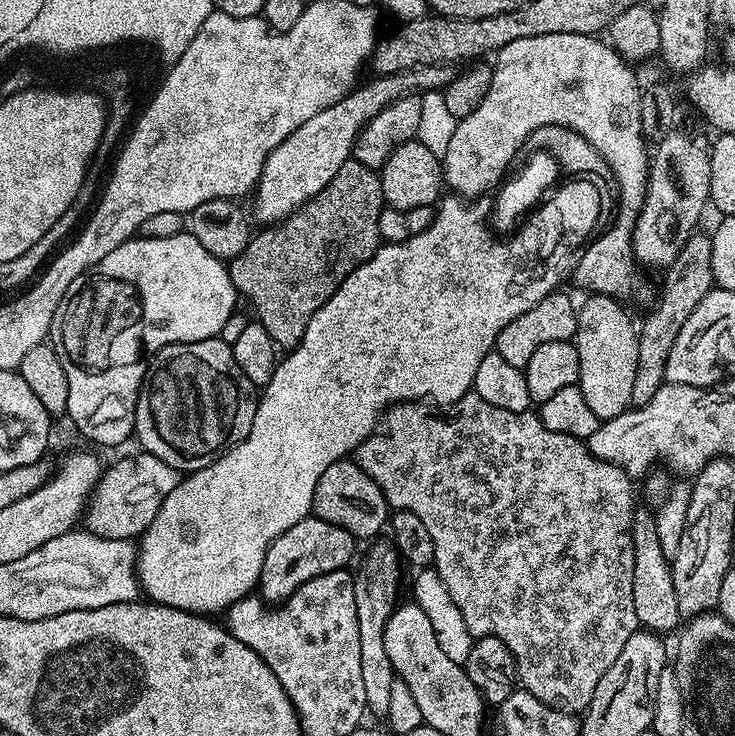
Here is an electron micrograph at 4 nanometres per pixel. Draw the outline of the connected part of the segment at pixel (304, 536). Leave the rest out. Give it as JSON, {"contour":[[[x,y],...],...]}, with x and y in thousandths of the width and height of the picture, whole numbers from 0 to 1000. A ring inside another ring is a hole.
{"contour":[[[423,698],[411,709],[400,709],[395,720],[378,726],[362,747],[351,789],[351,804],[361,817],[385,818],[397,810],[416,791],[438,780],[461,777],[475,770],[479,754],[484,750],[487,735],[465,715],[435,707]]]}

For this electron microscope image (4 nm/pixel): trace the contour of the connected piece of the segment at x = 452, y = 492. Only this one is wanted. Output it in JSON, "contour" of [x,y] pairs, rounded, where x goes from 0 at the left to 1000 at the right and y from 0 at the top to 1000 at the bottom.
{"contour":[[[645,530],[635,533],[622,549],[614,550],[608,556],[610,565],[592,565],[590,561],[582,560],[581,553],[584,554],[584,550],[577,546],[535,549],[521,561],[520,580],[484,607],[484,629],[493,639],[498,639],[498,644],[503,644],[503,649],[509,649],[509,655],[514,655],[535,692],[562,696],[569,698],[569,704],[574,704],[580,720],[585,720],[585,731],[590,731],[592,774],[607,802],[612,802],[618,823],[629,829],[629,840],[642,865],[676,864],[683,872],[688,872],[688,878],[697,885],[697,893],[702,895],[702,923],[706,933],[727,943],[727,948],[752,959],[766,959],[773,965],[799,963],[803,948],[808,948],[808,938],[819,916],[824,916],[824,910],[835,905],[841,889],[846,889],[846,878],[852,878],[852,872],[857,872],[857,867],[868,856],[863,829],[860,724],[868,681],[860,675],[861,648],[853,647],[841,630],[831,630],[810,620],[800,610],[799,602],[784,592],[743,584],[728,558],[683,557],[683,552],[661,546],[661,541],[656,541]]]}

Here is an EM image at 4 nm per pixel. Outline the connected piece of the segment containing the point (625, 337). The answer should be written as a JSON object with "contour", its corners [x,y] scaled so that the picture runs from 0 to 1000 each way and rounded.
{"contour":[[[804,398],[797,405],[785,420],[788,435],[781,458],[788,492],[786,526],[792,530],[797,546],[801,548],[803,557],[820,573],[853,558],[859,550],[864,504],[868,497],[868,446],[839,404]]]}

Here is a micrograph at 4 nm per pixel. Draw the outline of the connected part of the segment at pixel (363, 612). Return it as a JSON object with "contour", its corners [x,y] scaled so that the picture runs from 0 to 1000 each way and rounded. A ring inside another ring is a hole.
{"contour":[[[507,738],[494,766],[493,785],[483,787],[483,829],[487,833],[488,876],[491,879],[493,928],[497,931],[499,963],[506,969],[527,971],[531,959],[532,928],[539,923],[524,878],[524,848],[539,825],[543,813],[541,785],[547,764],[535,740]],[[514,738],[514,739],[512,739]]]}

